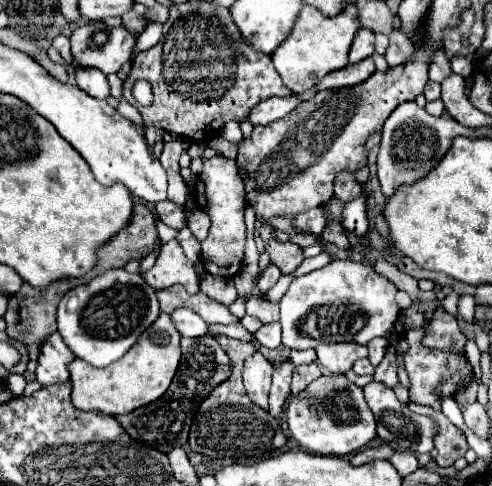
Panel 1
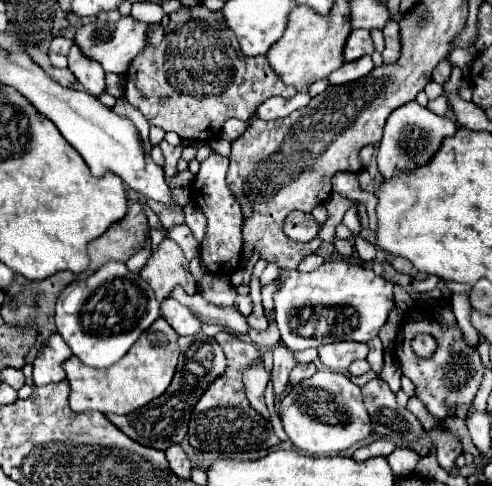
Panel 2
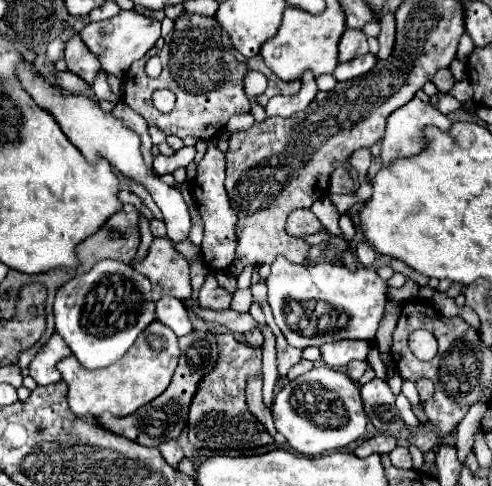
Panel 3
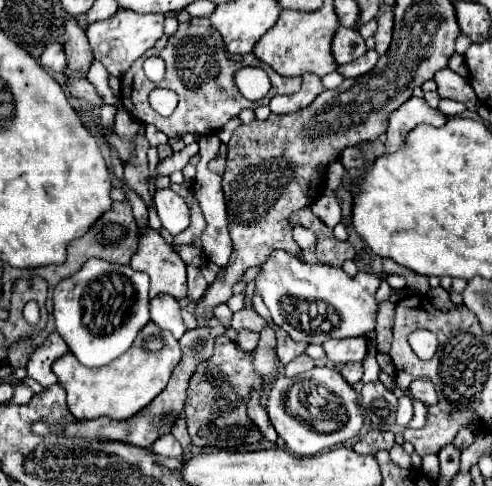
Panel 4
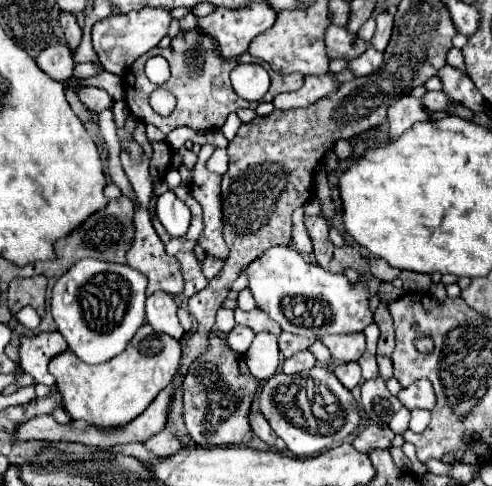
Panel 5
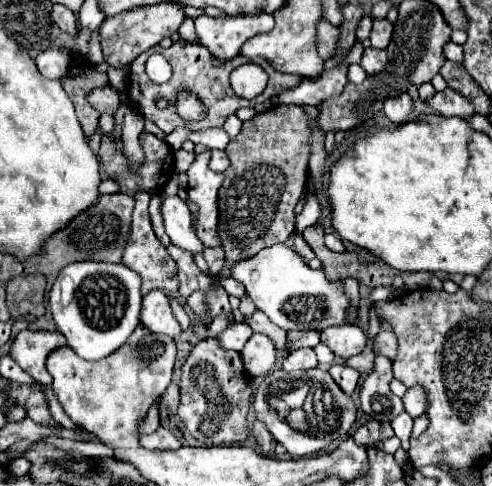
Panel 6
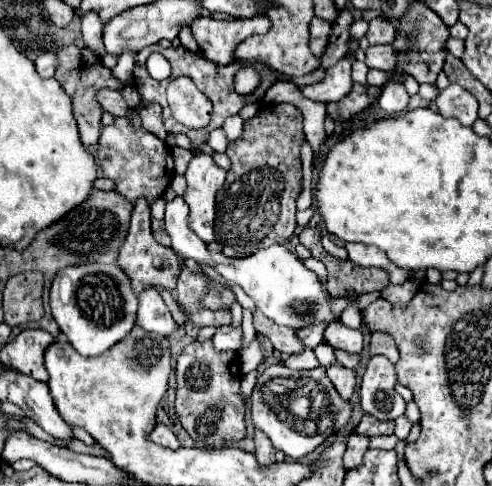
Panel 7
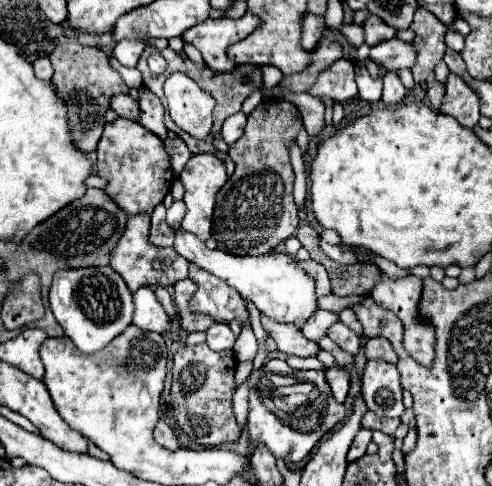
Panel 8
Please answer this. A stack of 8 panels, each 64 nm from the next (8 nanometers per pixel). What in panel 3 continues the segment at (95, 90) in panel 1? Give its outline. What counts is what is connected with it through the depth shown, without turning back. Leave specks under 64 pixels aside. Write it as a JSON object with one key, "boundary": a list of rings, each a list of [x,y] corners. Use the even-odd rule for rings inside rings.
{"boundary":[[[74,32],[70,36],[70,40],[66,42],[66,50],[64,50],[64,60],[68,64],[68,70],[78,74],[82,80],[86,80],[88,84],[92,82],[94,74],[100,70],[100,62],[96,60],[96,56],[88,50],[88,46],[84,46],[84,42],[80,40],[80,34]]]}

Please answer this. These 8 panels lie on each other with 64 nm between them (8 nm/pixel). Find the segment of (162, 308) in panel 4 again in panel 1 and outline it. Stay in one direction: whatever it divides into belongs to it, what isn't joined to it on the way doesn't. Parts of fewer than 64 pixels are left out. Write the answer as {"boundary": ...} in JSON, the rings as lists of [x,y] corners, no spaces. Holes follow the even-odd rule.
{"boundary":[[[176,308],[174,312],[170,312],[170,320],[174,322],[176,330],[182,334],[182,336],[204,336],[208,334],[208,324],[192,310],[188,308]]]}

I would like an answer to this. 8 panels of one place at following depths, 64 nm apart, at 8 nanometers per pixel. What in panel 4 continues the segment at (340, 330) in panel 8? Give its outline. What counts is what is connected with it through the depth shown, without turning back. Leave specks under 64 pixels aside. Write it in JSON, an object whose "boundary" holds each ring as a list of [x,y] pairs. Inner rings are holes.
{"boundary":[[[362,336],[358,338],[328,338],[324,342],[326,356],[336,364],[348,364],[348,362],[362,362],[366,354],[366,340]]]}

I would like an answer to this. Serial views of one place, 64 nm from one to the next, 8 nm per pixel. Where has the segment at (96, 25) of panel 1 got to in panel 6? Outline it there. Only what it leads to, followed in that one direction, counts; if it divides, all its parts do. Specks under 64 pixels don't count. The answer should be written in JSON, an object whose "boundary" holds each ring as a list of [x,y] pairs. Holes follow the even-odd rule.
{"boundary":[[[176,2],[140,6],[140,8],[132,8],[128,12],[120,12],[112,18],[106,18],[100,26],[100,42],[102,42],[102,50],[104,50],[104,60],[110,66],[128,64],[144,50],[156,46],[162,38],[170,38],[172,34],[176,34],[184,20],[186,20],[184,6],[176,4]]]}

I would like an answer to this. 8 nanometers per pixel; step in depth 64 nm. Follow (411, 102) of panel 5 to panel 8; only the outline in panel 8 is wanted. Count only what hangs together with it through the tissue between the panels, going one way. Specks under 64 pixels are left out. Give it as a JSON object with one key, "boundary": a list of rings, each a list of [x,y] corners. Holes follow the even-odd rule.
{"boundary":[[[388,70],[384,76],[384,94],[382,94],[382,102],[392,106],[402,102],[402,98],[408,94],[408,90],[404,88],[404,84],[400,82],[398,70]]]}

